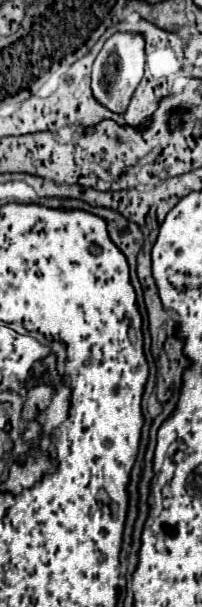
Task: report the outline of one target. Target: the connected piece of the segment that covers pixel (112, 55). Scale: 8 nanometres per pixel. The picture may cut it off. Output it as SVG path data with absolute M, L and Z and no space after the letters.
M116 33L104 43L104 47L98 53L94 67L92 67L94 99L112 113L124 113L128 109L128 103L130 103L138 83L142 81L142 75L144 75L144 39L142 39L142 35Z

